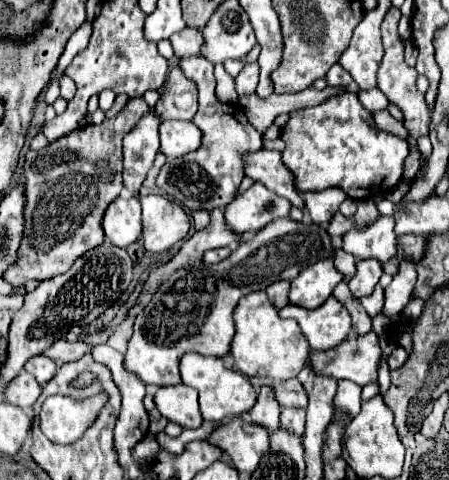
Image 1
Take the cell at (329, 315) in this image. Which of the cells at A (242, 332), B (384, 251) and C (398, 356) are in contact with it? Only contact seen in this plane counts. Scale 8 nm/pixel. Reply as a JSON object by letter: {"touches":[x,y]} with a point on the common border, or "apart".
{"A":{"touches":[297,326]},"B":"apart","C":"apart"}

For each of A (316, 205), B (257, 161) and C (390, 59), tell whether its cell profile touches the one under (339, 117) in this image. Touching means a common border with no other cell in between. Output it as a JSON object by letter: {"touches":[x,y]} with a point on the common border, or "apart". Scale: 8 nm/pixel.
{"A":{"touches":[325,189]},"B":{"touches":[290,171]},"C":{"touches":[405,159]}}

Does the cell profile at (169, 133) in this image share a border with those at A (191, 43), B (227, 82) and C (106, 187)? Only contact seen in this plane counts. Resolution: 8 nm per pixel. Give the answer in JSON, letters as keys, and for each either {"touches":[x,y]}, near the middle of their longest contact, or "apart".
{"A":"apart","B":"apart","C":"apart"}

